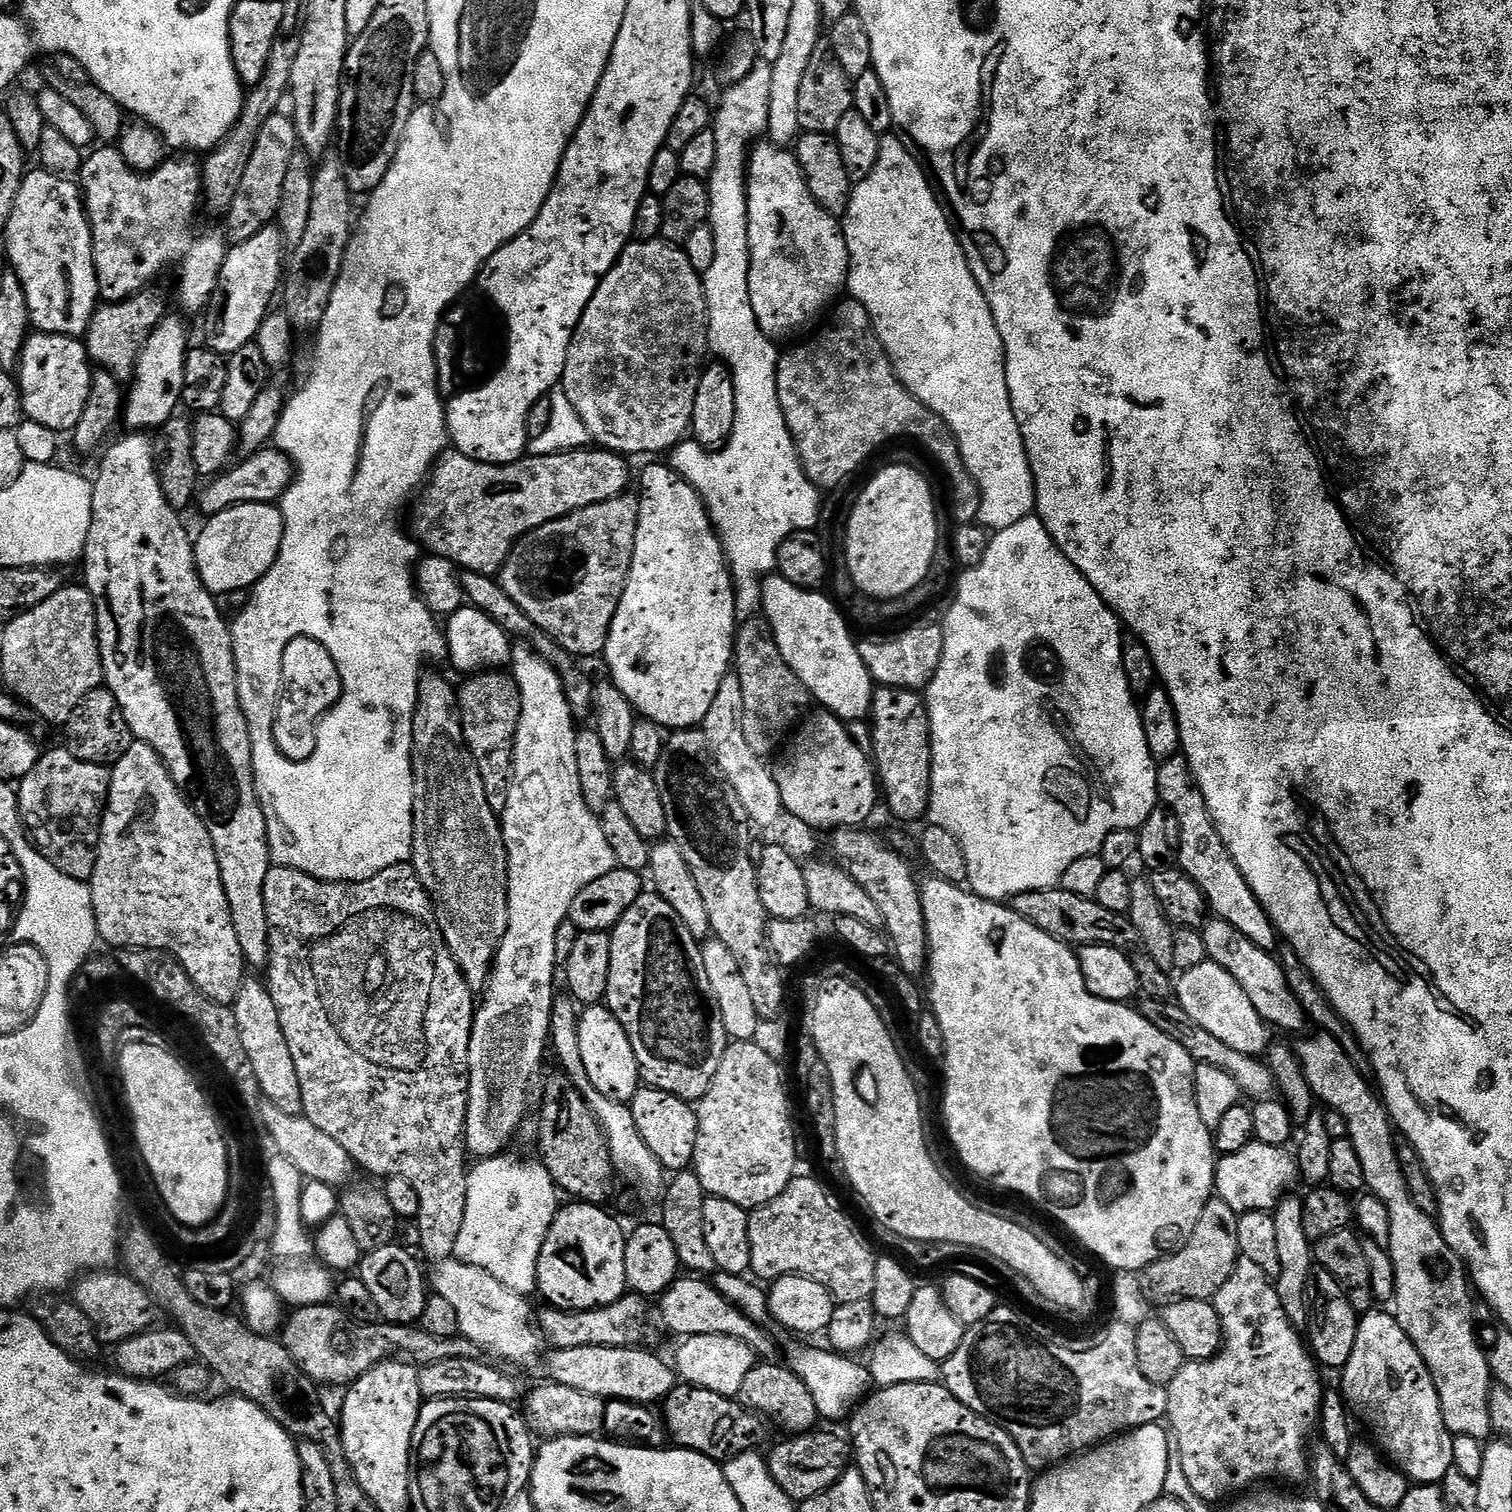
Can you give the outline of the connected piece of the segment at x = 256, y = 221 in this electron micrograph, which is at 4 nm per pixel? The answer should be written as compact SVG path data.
M277 114L266 118L266 126L258 134L258 142L254 154L250 154L250 166L246 166L246 174L242 177L242 186L238 186L238 194L232 207L226 213L228 219L227 233L233 241L248 240L263 228L269 227L280 215L280 203L284 198L286 178L290 175L298 141L296 139L296 122L291 115Z

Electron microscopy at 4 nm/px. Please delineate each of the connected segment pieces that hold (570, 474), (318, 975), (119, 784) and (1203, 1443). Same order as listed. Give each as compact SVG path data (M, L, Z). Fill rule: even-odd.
M599 446L555 452L549 456L528 454L512 464L487 464L461 452L448 450L435 461L430 483L411 505L410 532L429 553L452 561L464 572L477 572L496 578L523 536L530 535L540 526L546 526L546 522L554 522L574 510L625 495L629 491L627 463L629 461L623 455Z
M411 863L395 864L382 874L378 874L369 880L354 880L351 882L337 882L334 880L319 880L305 872L299 872L293 868L274 866L268 871L266 876L266 886L264 887L264 897L266 898L266 908L268 910L268 923L272 930L272 955L270 965L266 970L266 983L270 994L274 998L274 1006L278 1006L278 1022L282 1022L282 1034L286 1034L286 1042L290 1042L290 1054L294 1054L294 1066L298 1070L298 1086L302 1086L302 1104L304 1106L303 1116L311 1124L318 1126L318 1130L323 1130L330 1134L352 1156L361 1169L373 1172L376 1176L387 1178L397 1176L406 1178L418 1190L418 1202L420 1203L420 1214L418 1223L420 1226L420 1247L421 1253L432 1259L432 1262L453 1259L458 1234L462 1234L462 1218L466 1218L466 1186L468 1185L469 1165L464 1165L466 1157L466 1145L464 1143L464 1127L466 1126L466 1110L468 1109L468 1055L470 1054L470 1038L472 1037L472 1019L476 1017L477 1001L472 1001L474 989L468 985L466 978L458 962L454 958L440 929L441 923L437 913L434 911L431 896L424 888L420 876ZM426 1000L430 1004L444 1004L444 1016L450 1016L452 1024L452 1048L440 1048L440 1054L448 1054L448 1058L434 1058L434 1060L450 1060L450 1062L434 1062L426 1064L424 1068L388 1068L382 1070L382 1066L370 1066L370 1056L376 1054L374 1050L374 1040L376 1038L386 1038L386 1024L388 1020L394 1020L400 1024L400 1018L410 1018L410 1014L404 1012L404 1004L410 1004L406 1012L410 1010L420 1010L420 1014L426 1014Z
M133 742L130 750L126 750L126 754L122 754L120 761L111 765L110 771L112 773L112 785L108 791L108 806L104 809L104 825L100 831L100 853L90 881L92 908L96 911L96 931L99 939L103 943L105 940L106 943L113 944L116 950L157 948L163 952L170 952L179 960L180 965L186 970L186 974L190 974L190 978L200 987L204 995L209 996L211 1000L219 1004L229 1006L235 1004L238 998L238 990L244 985L246 979L246 973L244 973L246 961L242 954L242 946L238 942L238 930L234 926L230 902L226 898L226 890L220 873L220 863L203 818L198 815L195 807L190 803L189 797L174 782L174 778L168 772L168 767L164 765L164 759L149 744Z
M1241 1256L1240 1261L1234 1266L1234 1274L1230 1274L1230 1278L1226 1278L1226 1286L1222 1286L1222 1290L1218 1290L1218 1294L1214 1297L1214 1303L1218 1310L1218 1318L1224 1327L1224 1346L1214 1358L1188 1360L1182 1366L1182 1370L1178 1370L1172 1383L1167 1385L1168 1414L1166 1420L1170 1425L1171 1435L1174 1437L1174 1447L1178 1450L1178 1454L1182 1454L1182 1470L1186 1470L1186 1479L1190 1481L1190 1490L1194 1490L1194 1494L1198 1494L1198 1498L1202 1498L1207 1504L1216 1506L1237 1494L1247 1493L1249 1489L1261 1482L1285 1480L1288 1484L1300 1484L1303 1480L1309 1479L1310 1447L1308 1448L1308 1435L1312 1431L1314 1433L1317 1431L1326 1385L1320 1381L1321 1369L1318 1367L1318 1361L1312 1355L1305 1337L1304 1340L1300 1337L1303 1335L1292 1325L1290 1318L1286 1318L1286 1310L1282 1310L1282 1302L1276 1293L1273 1277L1268 1276L1266 1270L1261 1270L1255 1262L1250 1262L1250 1258Z

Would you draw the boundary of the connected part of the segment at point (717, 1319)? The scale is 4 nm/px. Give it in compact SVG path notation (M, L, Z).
M696 1276L678 1278L661 1297L659 1304L665 1326L680 1335L680 1338L706 1334L732 1336L740 1341L746 1341L757 1355L764 1358L771 1357L768 1355L774 1350L774 1342L768 1336L766 1332L768 1330L738 1311L728 1299L722 1298L707 1279Z

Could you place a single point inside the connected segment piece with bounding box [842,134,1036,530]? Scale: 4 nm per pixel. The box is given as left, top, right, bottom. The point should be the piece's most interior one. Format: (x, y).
(907, 268)

